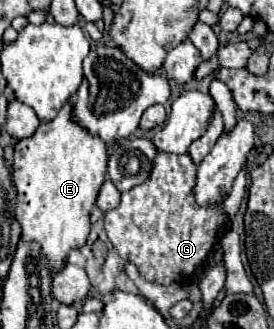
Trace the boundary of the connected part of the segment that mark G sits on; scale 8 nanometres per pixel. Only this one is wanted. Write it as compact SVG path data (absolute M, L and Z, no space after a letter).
M158 152L150 178L144 184L124 192L122 200L120 200L120 206L106 212L104 228L106 228L106 234L108 234L110 242L114 244L116 252L126 262L136 264L140 276L146 278L148 282L156 282L156 284L170 284L170 282L186 284L186 282L192 282L194 274L198 274L200 268L206 264L208 254L212 252L212 248L216 244L220 224L224 222L222 206L198 206L194 202L192 188L194 188L196 168L198 166L192 162L192 158L188 154L178 156L178 154Z

